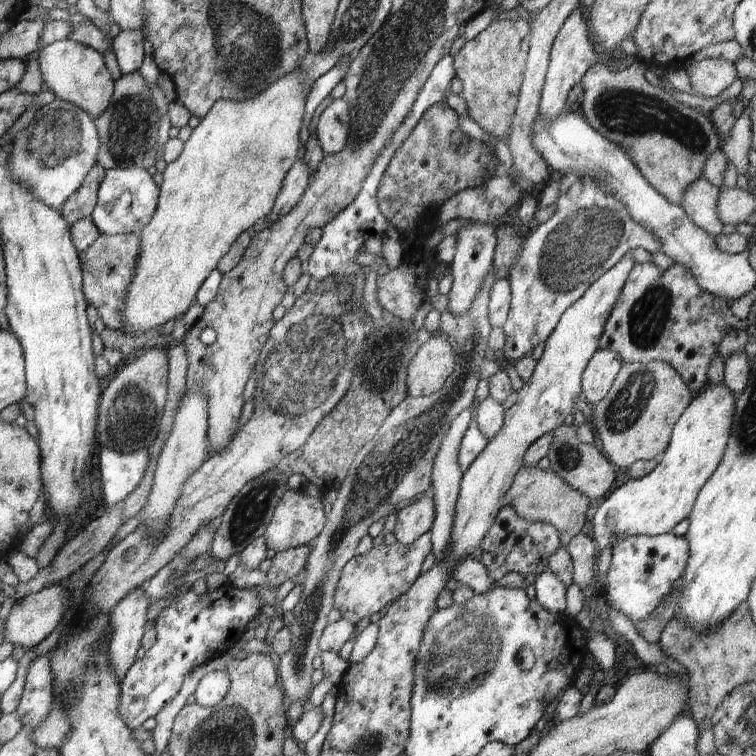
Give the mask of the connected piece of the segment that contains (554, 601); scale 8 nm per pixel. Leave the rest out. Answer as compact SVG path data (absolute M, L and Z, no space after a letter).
M552 571L541 572L535 582L536 601L544 610L552 613L564 613L566 608L566 586Z

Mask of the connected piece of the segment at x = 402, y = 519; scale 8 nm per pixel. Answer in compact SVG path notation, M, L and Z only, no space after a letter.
M420 496L414 502L396 511L396 525L393 530L403 545L412 544L432 527L435 517L435 502L432 498Z

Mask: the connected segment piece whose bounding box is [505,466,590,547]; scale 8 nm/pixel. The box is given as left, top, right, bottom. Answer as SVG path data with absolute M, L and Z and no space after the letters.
M528 466L521 468L515 476L515 480L510 486L510 490L505 494L506 503L512 506L512 510L524 518L534 523L551 524L560 535L562 547L567 547L574 536L582 533L582 528L586 522L586 511L589 506L588 496L578 492L573 486L552 470L545 471L538 466Z

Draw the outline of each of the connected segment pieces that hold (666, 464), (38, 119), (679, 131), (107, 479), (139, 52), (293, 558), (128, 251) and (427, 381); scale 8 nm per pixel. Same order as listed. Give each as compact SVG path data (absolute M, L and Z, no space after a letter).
M708 384L693 395L688 408L684 410L674 425L670 442L663 452L658 466L649 472L648 476L644 476L640 480L630 479L626 484L615 489L596 510L594 520L592 520L592 530L594 530L594 541L597 543L598 550L606 548L606 546L614 547L624 538L632 535L653 537L670 533L678 522L689 517L700 489L710 480L722 460L724 449L730 438L735 404L736 398L726 384Z
M56 98L41 108L27 128L16 133L11 144L12 154L8 158L8 170L12 172L12 178L24 184L38 200L58 210L82 186L84 177L88 176L88 171L98 164L100 140L94 120L85 110L78 108L75 104Z
M636 58L632 65L622 72L610 71L604 64L593 64L580 80L583 93L580 94L577 106L586 122L596 129L596 132L625 151L656 192L660 192L668 202L680 206L686 188L702 177L704 164L716 150L721 148L723 140L708 113L700 108L689 107L674 99L664 89L648 83L644 77L645 68L643 62Z
M102 447L98 466L102 481L102 496L106 507L126 500L126 497L140 484L148 468L148 449L122 454L116 449Z
M132 28L121 30L111 40L122 75L136 72L142 66L145 56L144 42L146 39L143 30L132 30Z
M306 545L276 553L270 569L266 573L269 586L277 588L286 580L296 578L305 569L309 557L308 552L310 552L310 548Z
M140 233L100 234L84 252L78 254L81 262L83 293L88 305L95 308L98 316L108 329L120 330L125 335L133 335L134 330L124 326L124 299L132 276L136 272L136 260L140 256Z
M432 337L422 344L406 372L406 392L408 397L430 396L438 392L448 376L454 372L455 353L450 340Z

